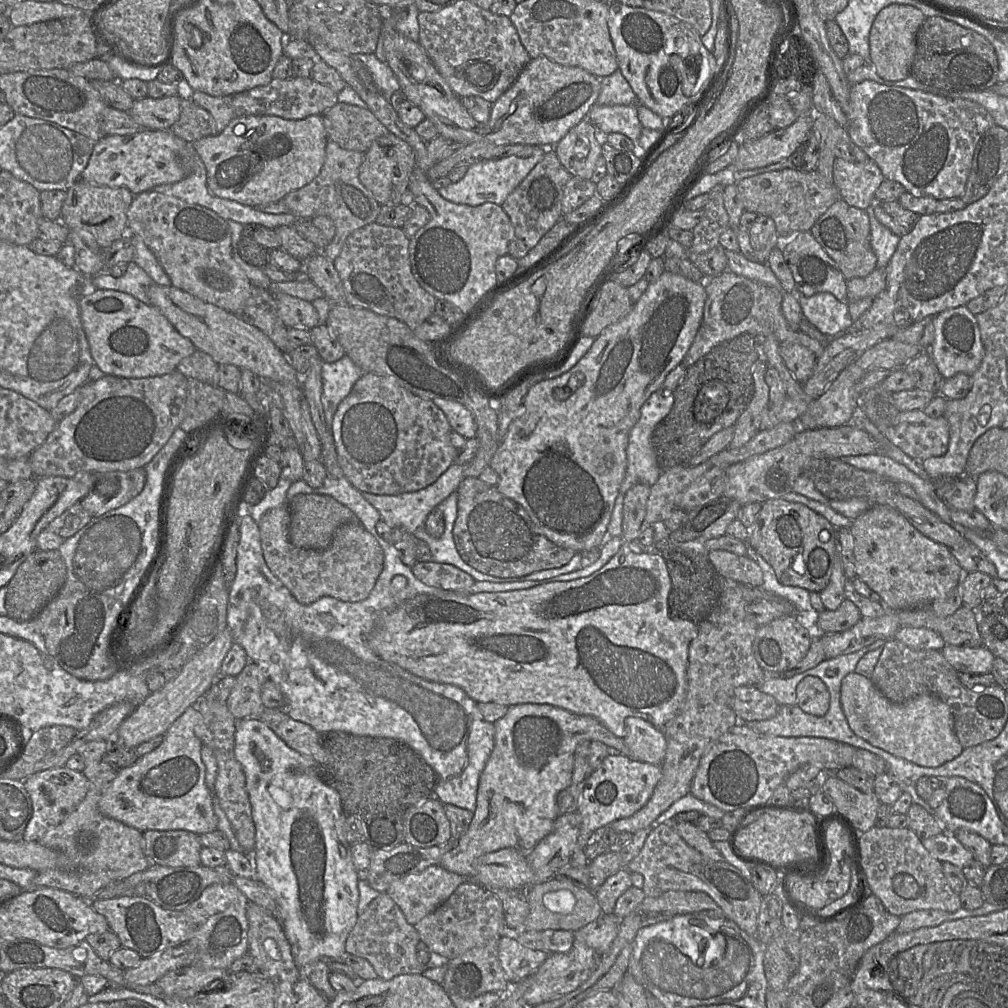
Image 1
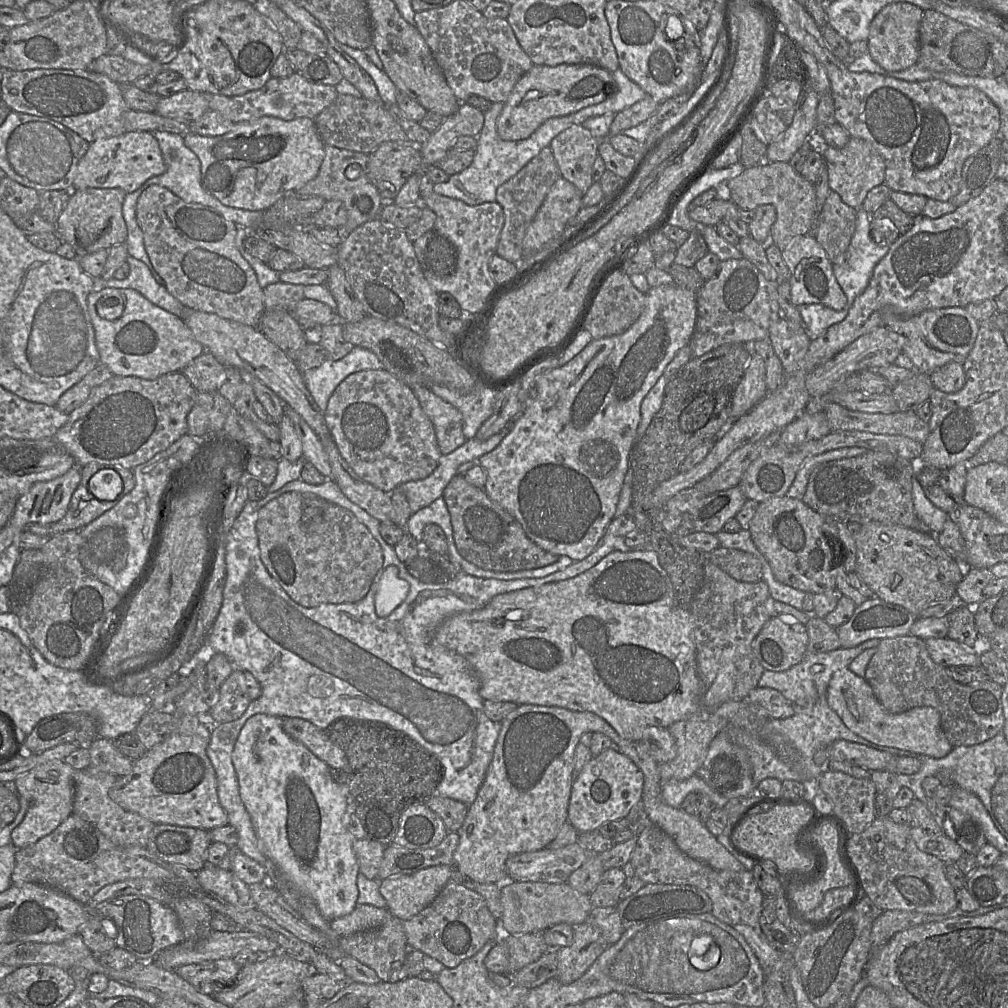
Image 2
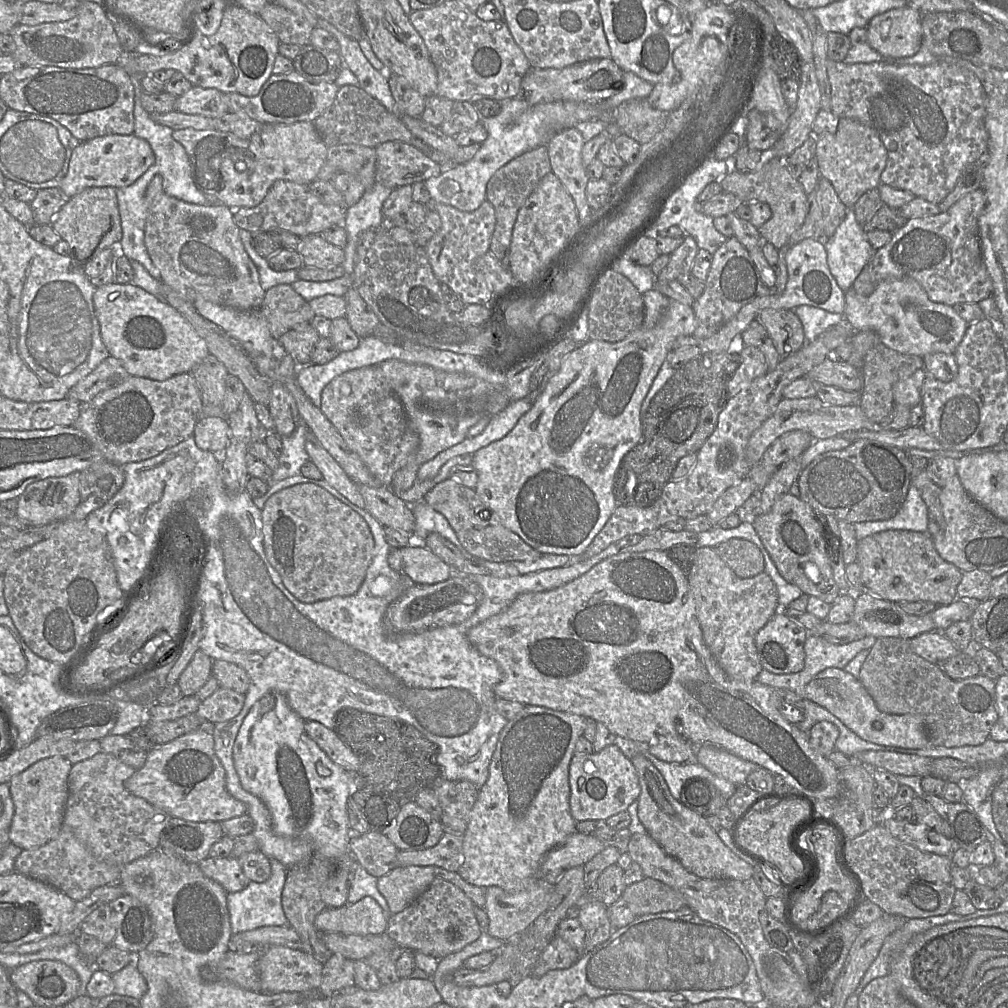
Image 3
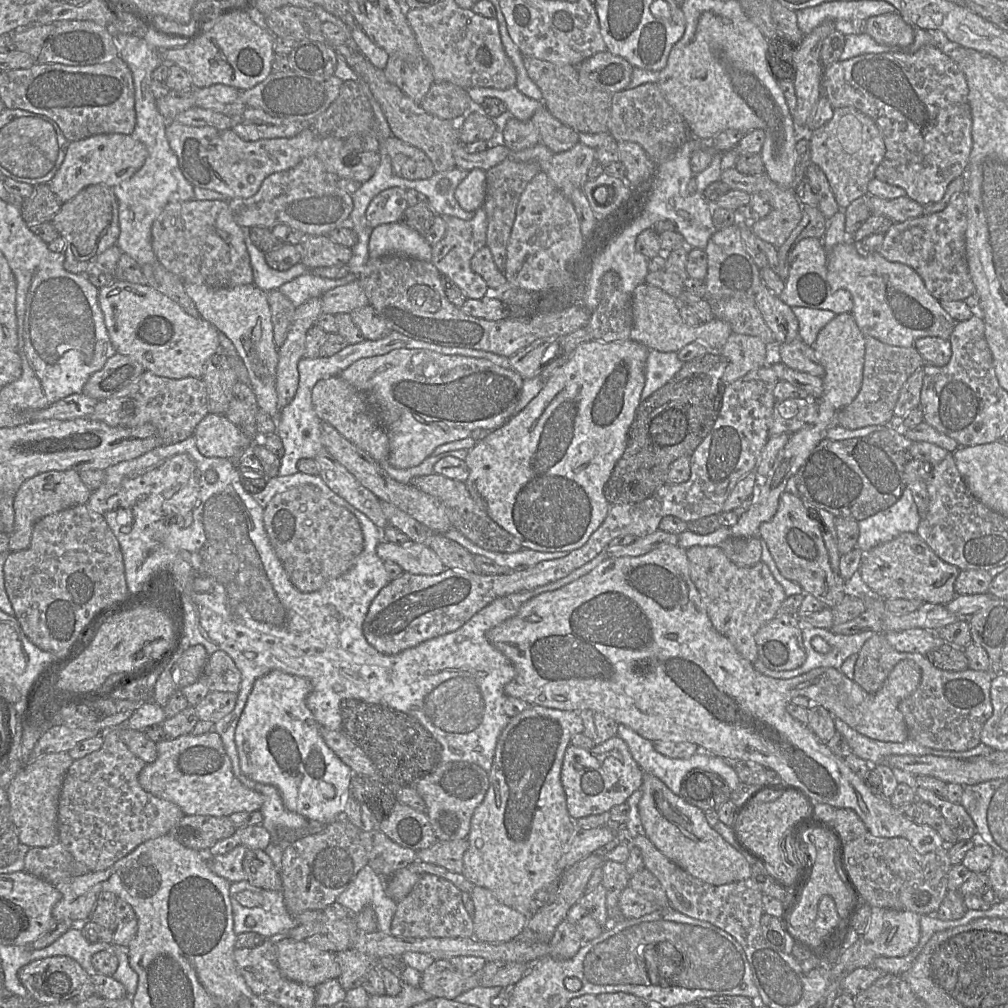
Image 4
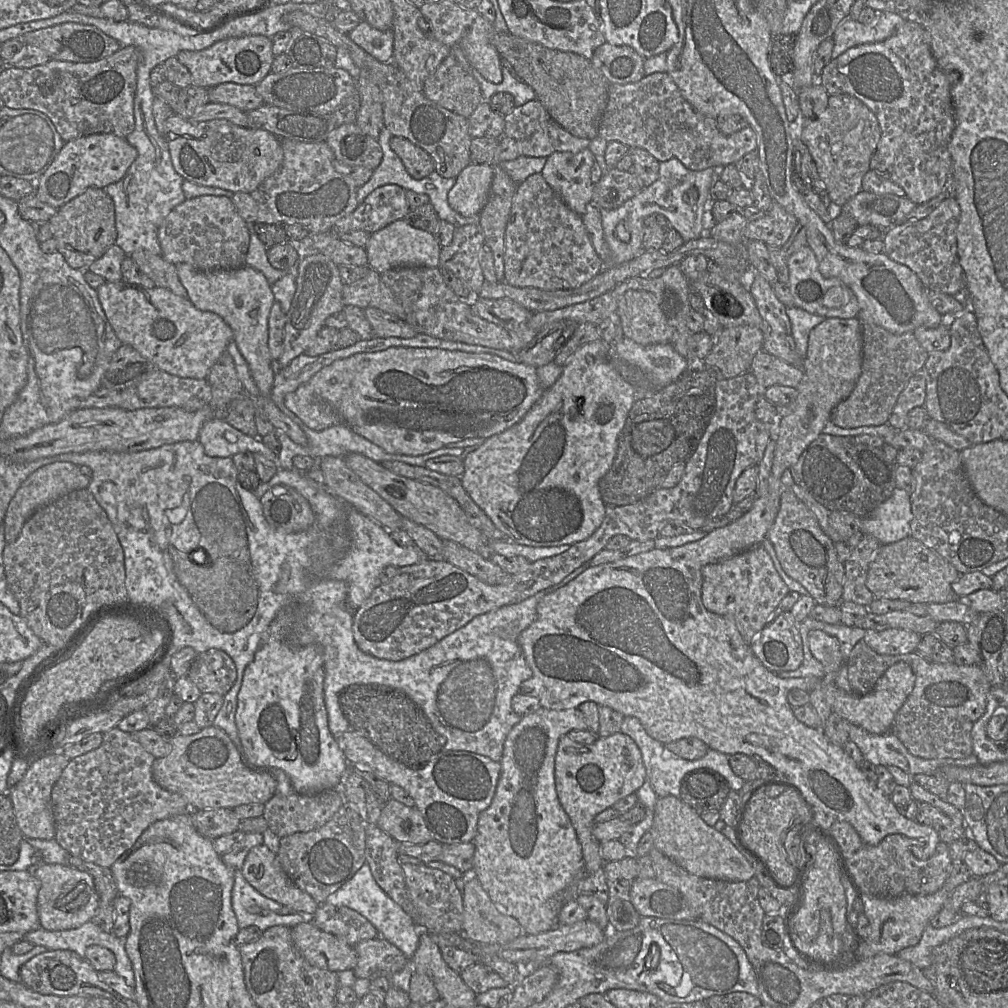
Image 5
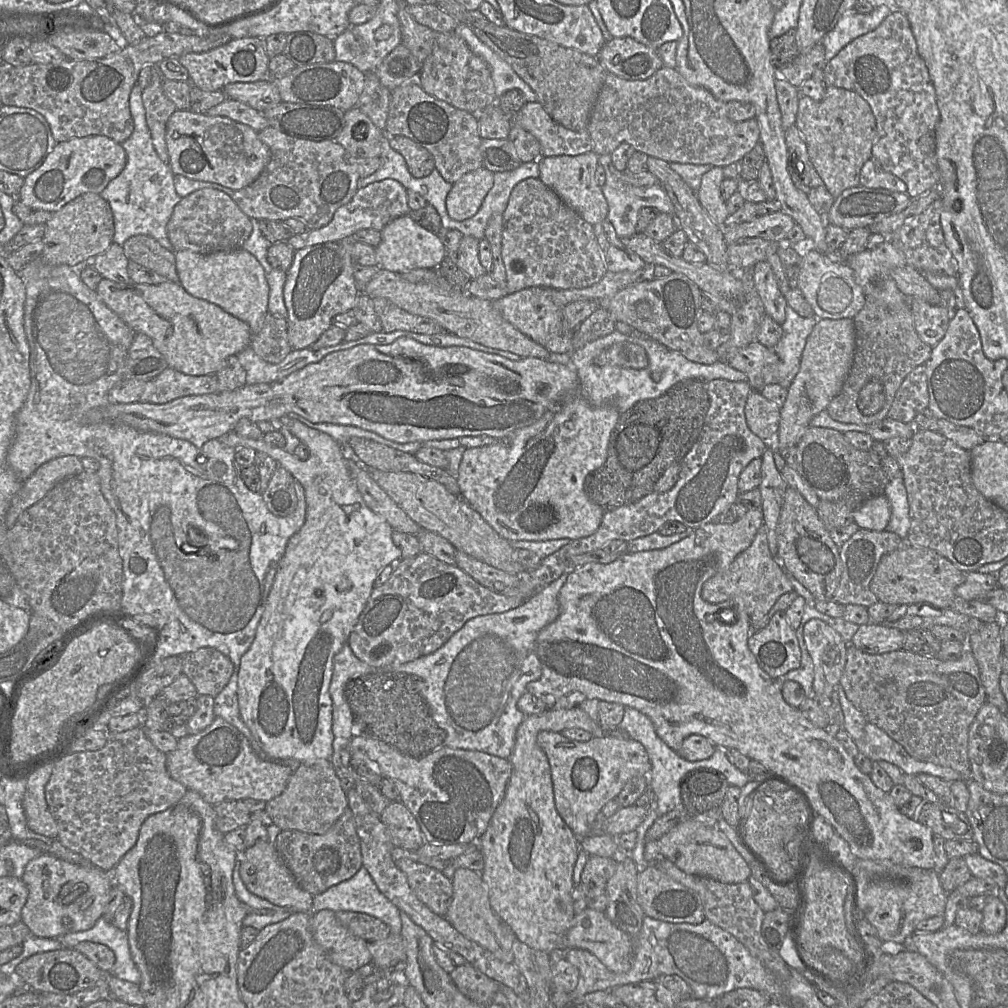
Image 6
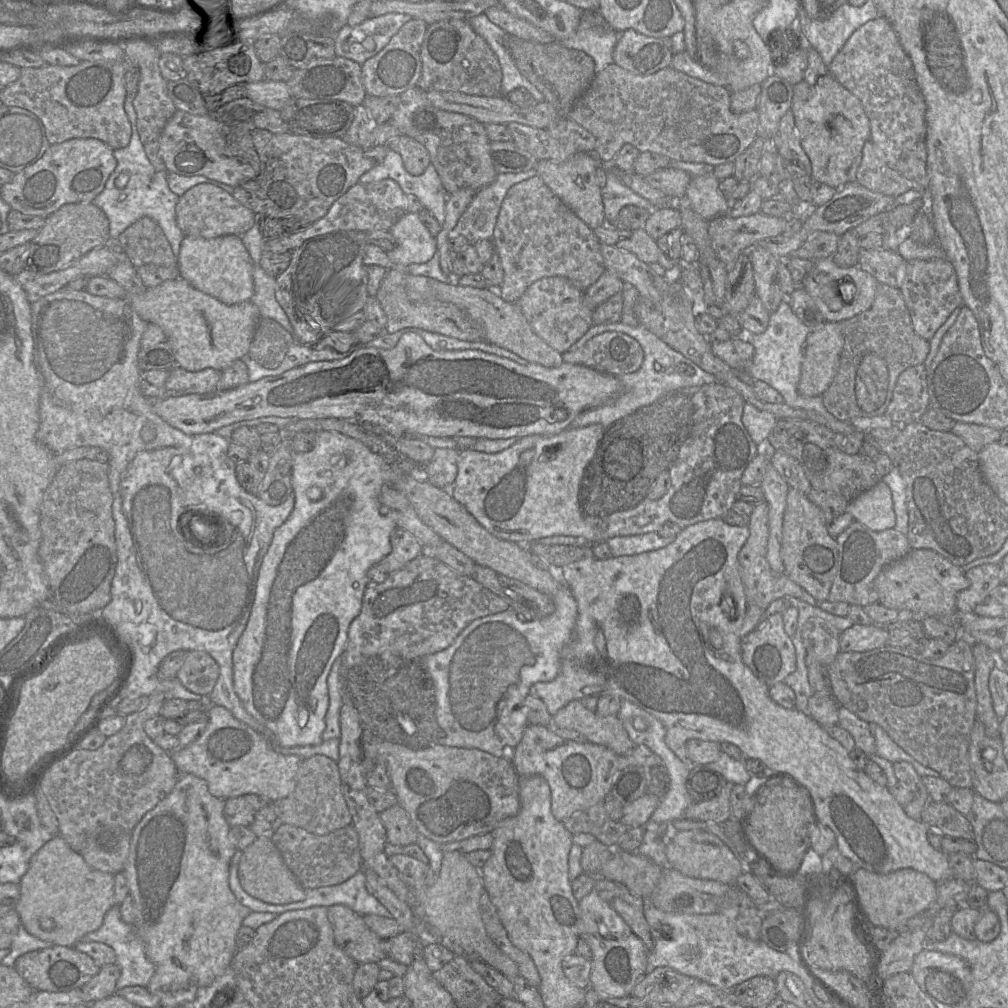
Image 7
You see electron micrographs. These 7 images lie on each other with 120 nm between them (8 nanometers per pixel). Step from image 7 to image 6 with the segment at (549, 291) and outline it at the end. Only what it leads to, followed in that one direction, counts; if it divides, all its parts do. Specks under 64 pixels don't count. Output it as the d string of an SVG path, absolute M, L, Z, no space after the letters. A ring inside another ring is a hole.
M525 288L493 301L493 305L506 321L536 343L545 347L550 353L565 354L573 351L572 336L574 330L565 330L563 328L562 309L564 307L557 306L551 300L550 288Z

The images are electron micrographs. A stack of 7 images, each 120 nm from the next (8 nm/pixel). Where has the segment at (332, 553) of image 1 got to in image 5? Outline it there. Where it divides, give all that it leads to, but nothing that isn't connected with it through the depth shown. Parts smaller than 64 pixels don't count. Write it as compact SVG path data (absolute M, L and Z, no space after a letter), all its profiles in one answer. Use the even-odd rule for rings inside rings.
M275 485L259 500L269 525L282 533L303 532L314 523L310 503L290 486Z

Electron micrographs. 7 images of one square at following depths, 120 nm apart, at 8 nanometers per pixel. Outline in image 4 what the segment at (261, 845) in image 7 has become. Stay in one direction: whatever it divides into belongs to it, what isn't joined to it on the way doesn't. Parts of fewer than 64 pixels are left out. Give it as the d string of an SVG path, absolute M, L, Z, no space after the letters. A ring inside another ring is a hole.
M248 850L243 860L243 868L251 885L265 890L282 891L281 875L264 850Z

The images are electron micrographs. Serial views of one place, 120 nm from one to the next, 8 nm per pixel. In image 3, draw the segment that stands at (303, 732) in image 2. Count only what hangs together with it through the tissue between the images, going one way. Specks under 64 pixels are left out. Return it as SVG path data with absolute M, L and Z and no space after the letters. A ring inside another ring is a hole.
M305 721L305 732L334 763L352 775L357 775L359 759L334 729L329 729L317 721Z

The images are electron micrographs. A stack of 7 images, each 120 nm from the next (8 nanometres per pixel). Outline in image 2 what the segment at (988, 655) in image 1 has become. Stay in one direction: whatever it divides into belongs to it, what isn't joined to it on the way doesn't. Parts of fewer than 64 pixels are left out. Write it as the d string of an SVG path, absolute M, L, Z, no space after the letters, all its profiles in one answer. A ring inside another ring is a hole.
M948 637L930 638L925 640L925 644L932 660L944 667L980 665L978 649L967 649Z

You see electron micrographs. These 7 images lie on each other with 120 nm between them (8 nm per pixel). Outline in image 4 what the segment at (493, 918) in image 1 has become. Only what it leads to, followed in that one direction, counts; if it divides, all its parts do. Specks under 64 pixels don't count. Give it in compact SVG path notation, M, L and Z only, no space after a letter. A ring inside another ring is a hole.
M422 874L410 893L397 902L391 935L407 938L458 938L473 936L473 921L463 901L462 891L452 882L434 874Z

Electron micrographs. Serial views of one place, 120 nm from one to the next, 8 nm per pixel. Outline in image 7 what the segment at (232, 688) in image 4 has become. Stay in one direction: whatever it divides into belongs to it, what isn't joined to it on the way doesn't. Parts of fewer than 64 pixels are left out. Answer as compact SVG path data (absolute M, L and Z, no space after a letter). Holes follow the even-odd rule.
M193 650L186 651L176 677L191 692L209 696L218 680L219 671L219 665L207 652Z

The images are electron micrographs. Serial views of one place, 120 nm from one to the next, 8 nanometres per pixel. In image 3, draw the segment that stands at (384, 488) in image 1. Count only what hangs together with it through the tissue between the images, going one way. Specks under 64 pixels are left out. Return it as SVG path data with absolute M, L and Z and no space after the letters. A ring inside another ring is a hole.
M379 366L355 369L335 377L322 390L320 409L382 486L391 486L395 473L407 464L418 449L419 436L411 426L400 398Z

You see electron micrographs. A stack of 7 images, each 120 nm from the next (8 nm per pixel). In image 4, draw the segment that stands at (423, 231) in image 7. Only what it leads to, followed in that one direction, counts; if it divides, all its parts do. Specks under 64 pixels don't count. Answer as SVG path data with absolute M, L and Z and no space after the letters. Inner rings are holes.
M400 222L388 223L372 229L368 252L370 258L400 254L422 261L431 261L432 246L424 235Z

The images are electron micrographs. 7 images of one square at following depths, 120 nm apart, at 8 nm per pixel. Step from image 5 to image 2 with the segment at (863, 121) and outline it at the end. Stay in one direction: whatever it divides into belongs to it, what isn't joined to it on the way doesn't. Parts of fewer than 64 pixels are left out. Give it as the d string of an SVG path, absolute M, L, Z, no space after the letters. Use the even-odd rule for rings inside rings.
M850 137L848 143L842 148L827 144L818 145L821 145L821 155L826 162L830 189L836 192L848 206L855 209L861 208L867 193L884 182L885 162L881 155L872 144L856 137Z

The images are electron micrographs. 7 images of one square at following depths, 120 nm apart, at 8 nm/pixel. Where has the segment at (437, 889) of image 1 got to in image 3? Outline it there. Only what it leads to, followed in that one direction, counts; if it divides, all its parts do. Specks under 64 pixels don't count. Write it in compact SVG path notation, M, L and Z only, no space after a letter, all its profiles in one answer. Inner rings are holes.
M400 866L378 878L377 888L388 903L390 914L403 911L435 879L435 866Z

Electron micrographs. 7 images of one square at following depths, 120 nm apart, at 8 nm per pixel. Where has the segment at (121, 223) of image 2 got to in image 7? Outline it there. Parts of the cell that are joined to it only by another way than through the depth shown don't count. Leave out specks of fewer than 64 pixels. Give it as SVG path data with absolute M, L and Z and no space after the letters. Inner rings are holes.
M92 201L64 204L45 219L45 224L28 243L24 270L45 275L65 269L90 250L111 242L109 220L101 208Z

